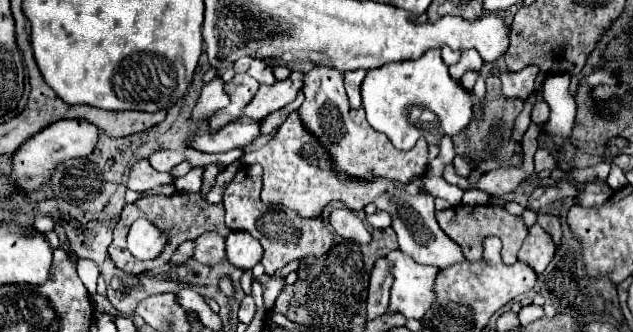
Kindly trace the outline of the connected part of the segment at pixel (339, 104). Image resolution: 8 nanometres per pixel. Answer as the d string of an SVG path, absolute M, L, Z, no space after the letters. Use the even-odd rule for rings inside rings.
M313 66L303 78L303 92L305 102L297 110L301 120L305 120L307 128L323 142L327 144L327 150L331 152L333 164L337 170L347 172L349 176L371 180L371 176L385 176L399 182L409 182L419 174L425 174L427 170L427 144L425 140L419 140L413 150L401 152L393 148L391 140L373 130L369 122L365 120L363 108L351 110L349 100L345 96L343 88L343 72L331 66Z

